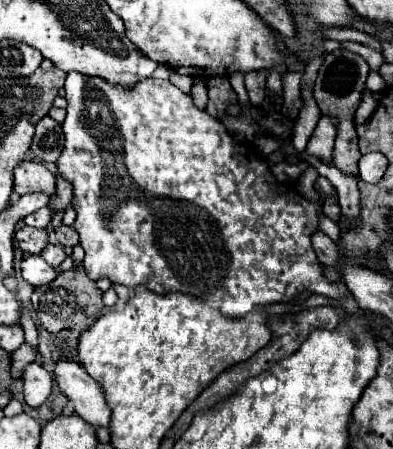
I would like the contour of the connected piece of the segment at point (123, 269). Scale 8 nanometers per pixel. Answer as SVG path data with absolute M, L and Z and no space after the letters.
M68 73L64 89L66 89L66 101L68 101L68 107L66 107L68 115L62 123L62 131L64 131L66 141L64 141L62 155L56 161L56 167L58 167L58 173L64 179L68 179L74 187L72 207L76 211L76 221L72 227L78 231L80 245L86 251L84 269L92 281L110 279L112 283L120 283L130 289L134 289L136 285L142 285L158 295L184 293L184 295L192 295L200 301L206 301L212 307L222 307L224 303L228 307L230 307L230 303L236 303L236 305L244 303L250 307L270 305L270 303L286 303L286 301L296 299L296 295L302 295L304 291L308 291L312 295L326 295L326 297L334 297L334 299L342 301L342 307L350 315L362 313L344 281L334 283L334 281L326 279L324 265L318 261L318 257L314 253L312 235L314 235L314 231L318 231L318 213L322 211L322 203L308 201L296 187L280 185L276 181L276 177L270 173L264 159L258 157L256 151L254 151L254 169L252 169L248 147L244 147L244 143L236 141L218 119L214 119L206 111L194 107L190 95L182 93L170 81L160 81L160 79L146 79L144 83L138 83L132 91L126 91L122 87L114 87L114 85L106 83L104 79L78 75L78 73Z

